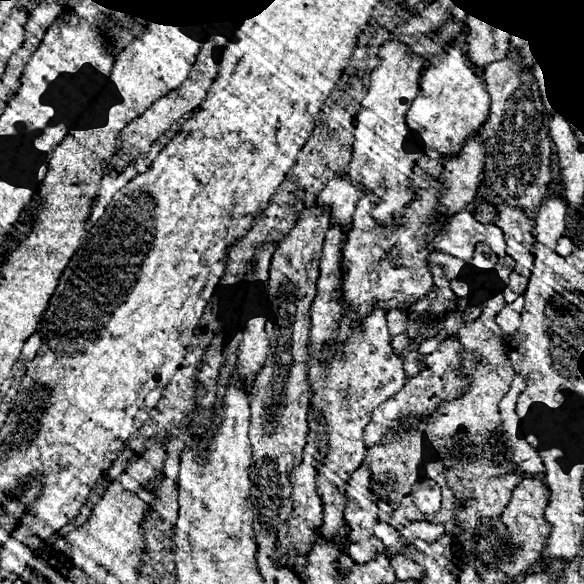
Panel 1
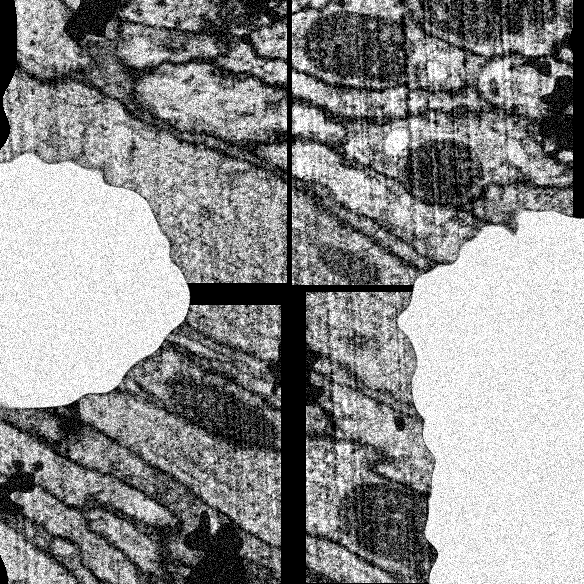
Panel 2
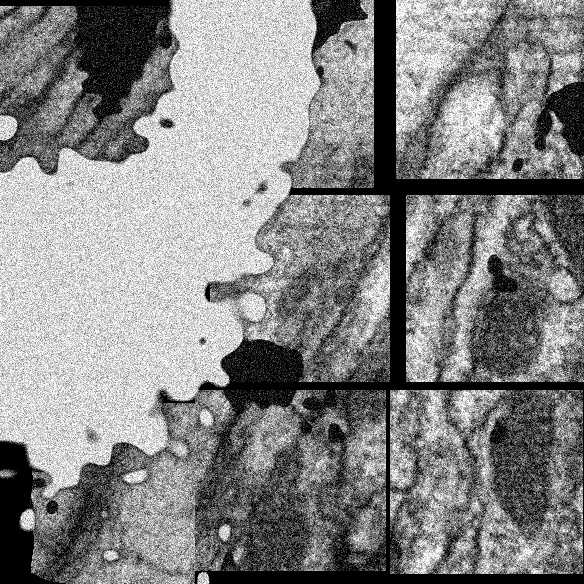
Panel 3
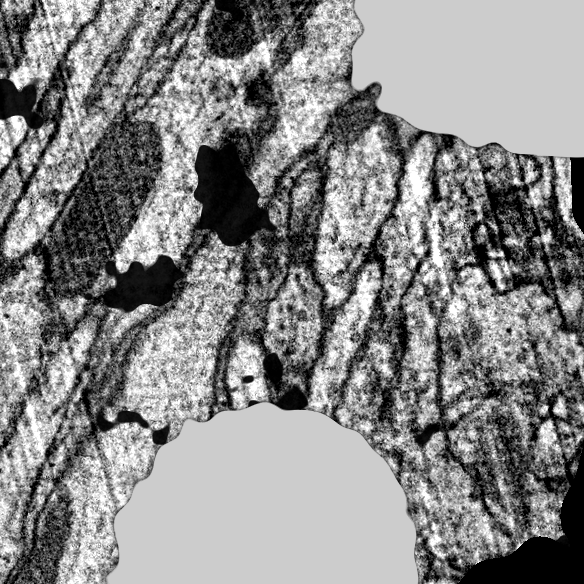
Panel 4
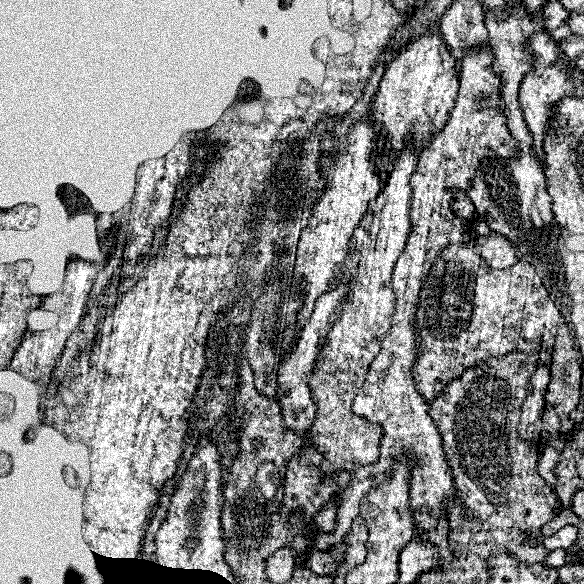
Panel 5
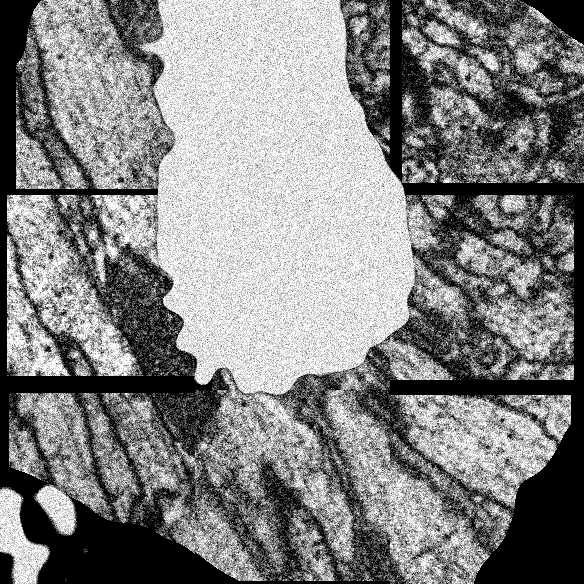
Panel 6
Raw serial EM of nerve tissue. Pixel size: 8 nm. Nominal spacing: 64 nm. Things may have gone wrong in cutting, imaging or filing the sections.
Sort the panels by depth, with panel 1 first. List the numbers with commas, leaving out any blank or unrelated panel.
1, 6, 4, 5, 3, 2

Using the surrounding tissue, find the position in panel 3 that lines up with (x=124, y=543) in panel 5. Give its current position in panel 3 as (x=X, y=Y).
(x=177, y=580)

